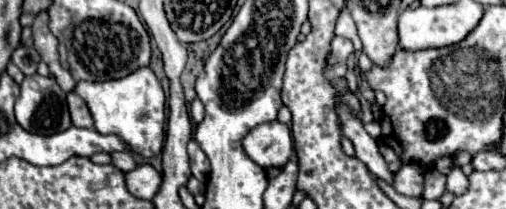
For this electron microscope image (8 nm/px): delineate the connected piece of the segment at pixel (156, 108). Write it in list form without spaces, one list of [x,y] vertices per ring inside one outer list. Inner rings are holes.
[[[140,67],[128,77],[112,79],[112,81],[78,81],[74,89],[88,105],[94,127],[106,135],[118,135],[126,143],[130,143],[132,151],[142,157],[152,157],[162,151],[164,143],[164,91],[150,67]]]

